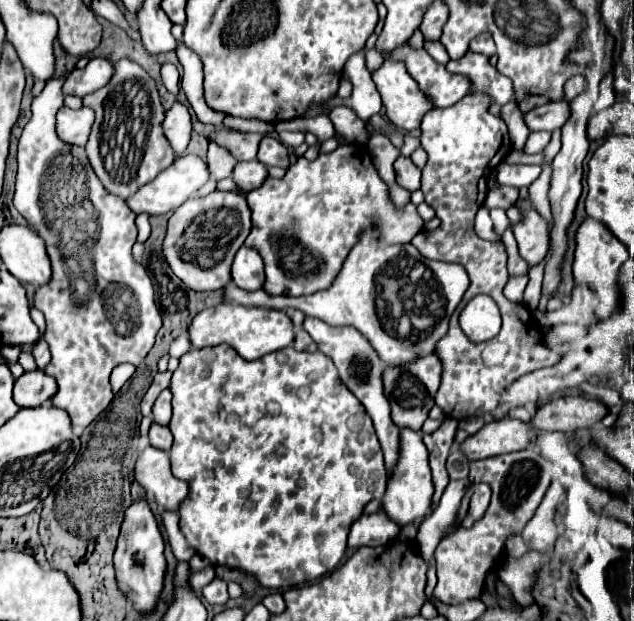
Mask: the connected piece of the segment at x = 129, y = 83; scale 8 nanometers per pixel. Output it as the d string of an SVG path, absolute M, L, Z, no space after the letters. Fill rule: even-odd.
M129 58L117 60L109 84L85 96L83 104L95 112L95 122L85 146L87 156L95 174L111 194L127 200L135 188L151 182L163 168L171 166L175 152L161 128L165 108L155 80L139 64Z

